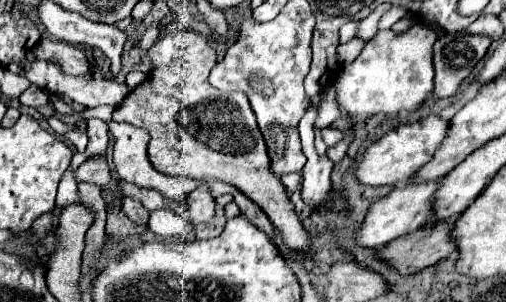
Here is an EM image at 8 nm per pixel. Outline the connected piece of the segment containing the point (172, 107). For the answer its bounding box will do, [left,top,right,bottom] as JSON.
[113,31,309,253]

